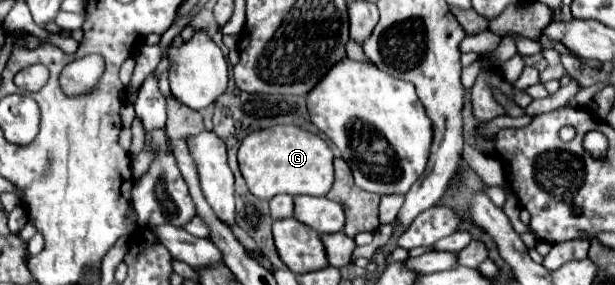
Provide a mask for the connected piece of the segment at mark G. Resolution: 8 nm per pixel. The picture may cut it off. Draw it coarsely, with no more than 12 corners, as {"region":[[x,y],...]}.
{"region":[[295,125],[251,131],[239,169],[259,199],[323,197],[333,151]]}

